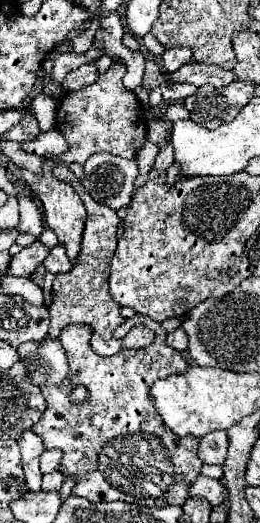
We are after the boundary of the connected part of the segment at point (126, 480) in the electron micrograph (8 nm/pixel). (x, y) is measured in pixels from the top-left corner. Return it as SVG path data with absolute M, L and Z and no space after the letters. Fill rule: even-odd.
M144 314L124 320L114 330L113 337L123 339L130 328L138 324L156 332L154 344L140 350L120 350L110 358L94 354L90 346L92 330L86 324L66 326L60 338L70 358L70 376L60 388L40 388L48 406L32 430L44 440L46 450L62 452L58 470L66 478L76 478L74 496L82 496L94 504L102 500L120 500L140 506L182 506L202 468L202 460L196 456L198 438L178 438L172 430L166 430L154 410L150 386L156 378L186 372L188 362L178 350L166 346L168 332L162 324ZM74 386L84 386L88 390L88 400L72 402L70 392Z

